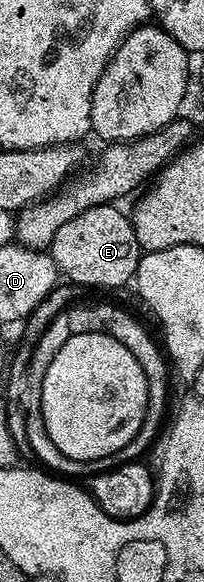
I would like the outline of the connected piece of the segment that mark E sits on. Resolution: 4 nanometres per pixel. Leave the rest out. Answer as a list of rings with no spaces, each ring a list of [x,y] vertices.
[[[113,203],[91,207],[75,215],[75,219],[67,219],[67,223],[55,231],[47,252],[58,270],[75,284],[90,285],[93,289],[117,289],[136,278],[143,250],[137,242],[132,220],[126,214],[124,217],[117,207]]]

